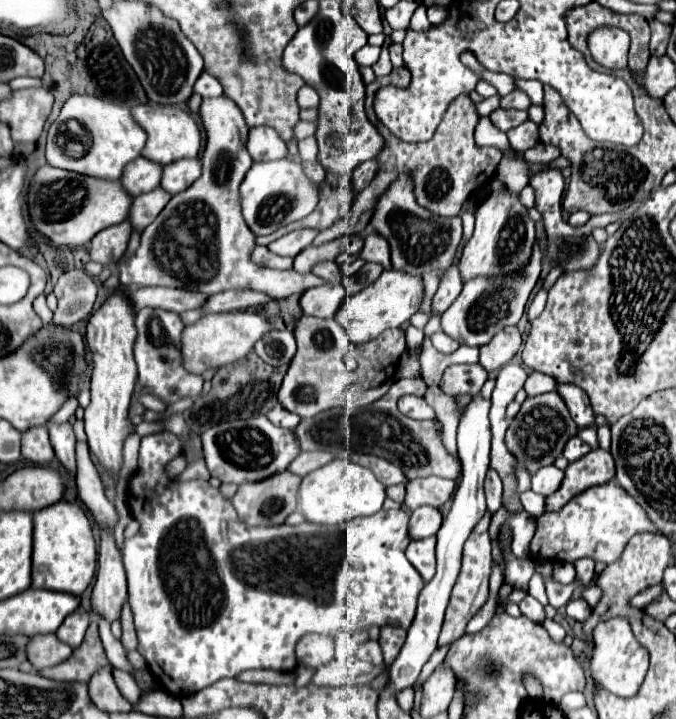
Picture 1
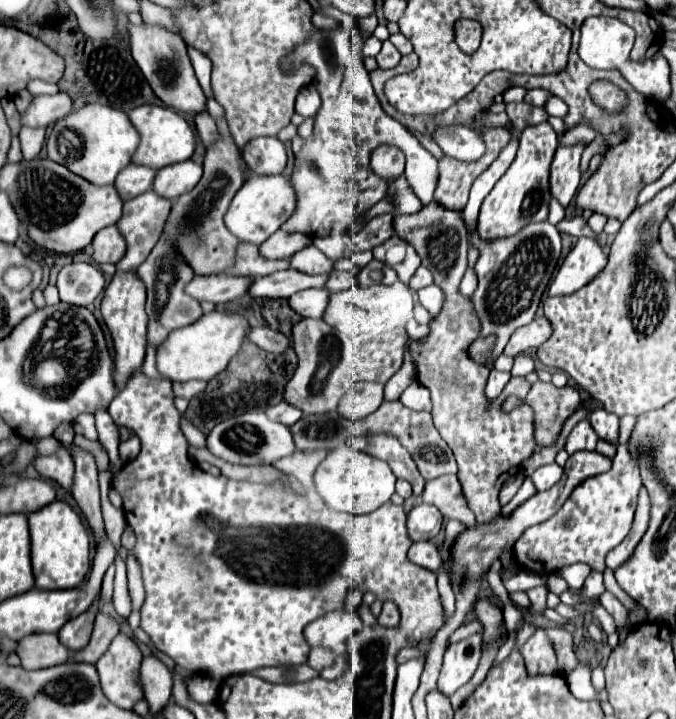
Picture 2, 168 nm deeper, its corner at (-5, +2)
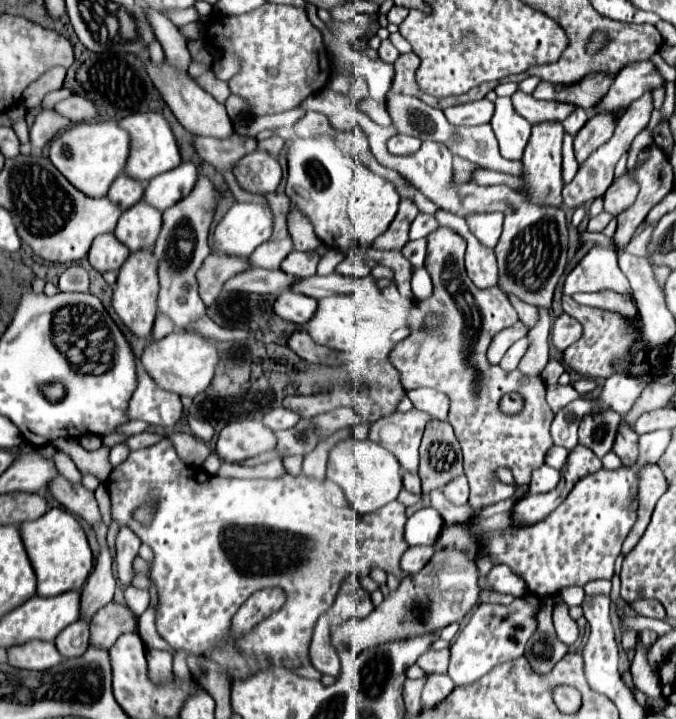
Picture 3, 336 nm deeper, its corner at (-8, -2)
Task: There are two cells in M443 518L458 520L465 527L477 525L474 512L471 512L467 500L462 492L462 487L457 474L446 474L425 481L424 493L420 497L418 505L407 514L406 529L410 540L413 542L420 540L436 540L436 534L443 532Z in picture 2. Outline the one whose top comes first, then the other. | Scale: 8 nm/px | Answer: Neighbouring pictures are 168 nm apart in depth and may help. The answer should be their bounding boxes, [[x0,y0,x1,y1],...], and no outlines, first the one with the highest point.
[[420,474,477,527],[406,502,443,540]]

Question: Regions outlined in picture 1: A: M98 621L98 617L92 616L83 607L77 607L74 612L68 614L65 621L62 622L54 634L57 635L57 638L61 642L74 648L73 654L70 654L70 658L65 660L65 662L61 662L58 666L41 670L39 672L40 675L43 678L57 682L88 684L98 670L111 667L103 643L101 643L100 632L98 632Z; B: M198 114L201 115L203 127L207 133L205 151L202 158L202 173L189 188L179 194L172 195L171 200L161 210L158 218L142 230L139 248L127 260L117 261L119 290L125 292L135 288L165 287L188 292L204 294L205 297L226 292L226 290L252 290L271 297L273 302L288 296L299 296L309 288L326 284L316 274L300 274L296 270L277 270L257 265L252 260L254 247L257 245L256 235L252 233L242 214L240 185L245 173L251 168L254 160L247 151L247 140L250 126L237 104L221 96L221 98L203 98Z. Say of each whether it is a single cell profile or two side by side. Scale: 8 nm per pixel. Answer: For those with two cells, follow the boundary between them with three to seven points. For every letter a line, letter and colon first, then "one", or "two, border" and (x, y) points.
A: two, border (91, 615), (82, 641), (74, 649)
B: one

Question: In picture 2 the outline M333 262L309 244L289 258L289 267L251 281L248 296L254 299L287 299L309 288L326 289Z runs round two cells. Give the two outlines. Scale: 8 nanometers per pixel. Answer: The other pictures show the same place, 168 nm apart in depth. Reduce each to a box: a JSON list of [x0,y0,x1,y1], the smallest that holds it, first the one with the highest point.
[[289,243,333,275],[248,268,331,299]]

